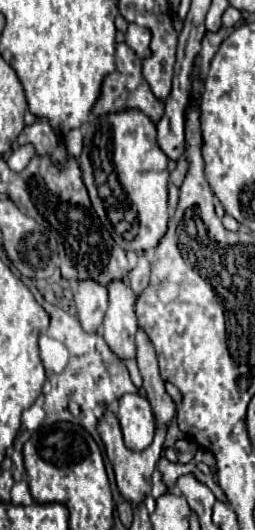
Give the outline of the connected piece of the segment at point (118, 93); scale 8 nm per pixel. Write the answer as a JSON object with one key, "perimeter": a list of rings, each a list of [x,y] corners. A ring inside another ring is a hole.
{"perimeter":[[[120,43],[116,45],[116,69],[104,79],[100,99],[96,101],[92,113],[106,115],[106,113],[120,113],[126,109],[138,109],[146,117],[150,117],[152,123],[158,123],[160,117],[164,115],[164,101],[154,97],[148,81],[142,77],[142,61],[136,57],[136,53],[132,53],[132,49],[128,49],[126,43]]]}

